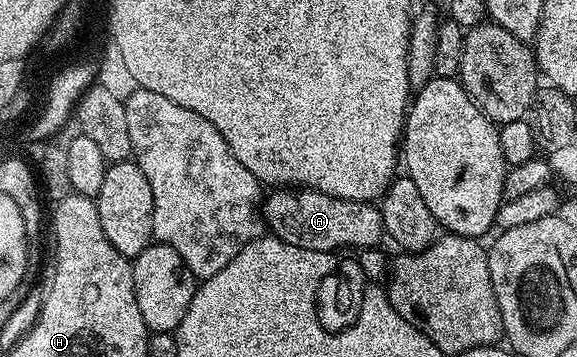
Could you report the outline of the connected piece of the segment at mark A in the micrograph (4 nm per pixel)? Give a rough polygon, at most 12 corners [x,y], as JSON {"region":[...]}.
{"region":[[279,187],[261,208],[273,236],[309,251],[374,249],[380,206]]}

